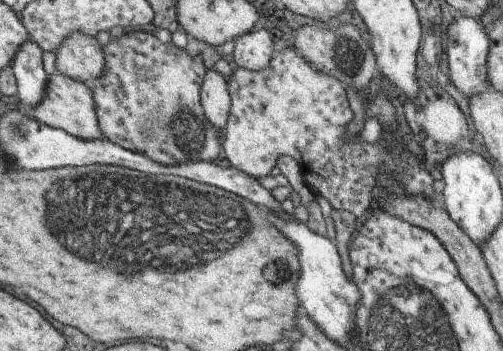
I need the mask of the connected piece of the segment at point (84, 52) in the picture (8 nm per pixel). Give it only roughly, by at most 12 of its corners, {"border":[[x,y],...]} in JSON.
{"border":[[74,31],[54,52],[58,71],[92,85],[105,46]]}

